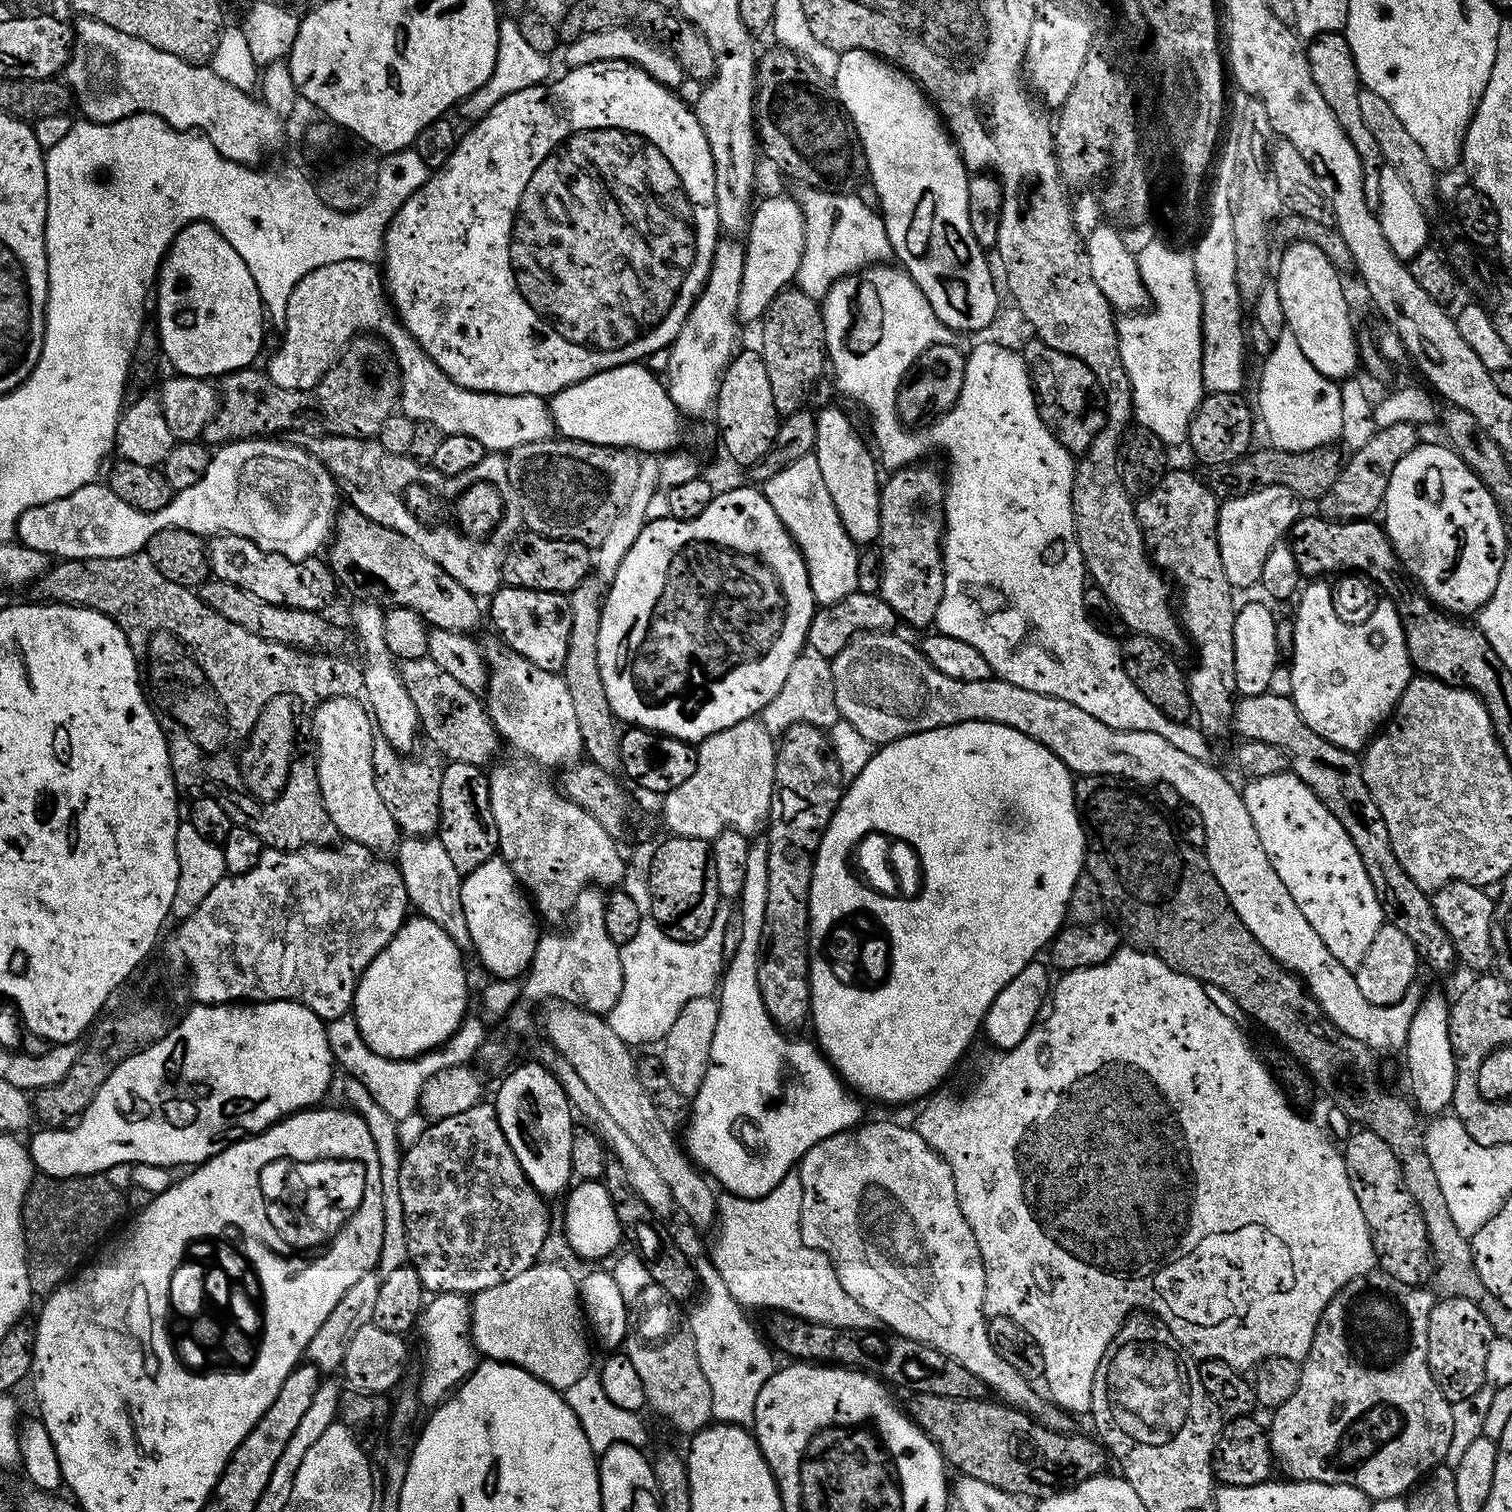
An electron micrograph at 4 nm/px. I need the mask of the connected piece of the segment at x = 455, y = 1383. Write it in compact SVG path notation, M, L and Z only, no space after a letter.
M455 1292L436 1294L427 1301L418 1324L424 1335L424 1381L420 1384L419 1399L435 1406L471 1376L478 1363L476 1345L470 1335L470 1304Z

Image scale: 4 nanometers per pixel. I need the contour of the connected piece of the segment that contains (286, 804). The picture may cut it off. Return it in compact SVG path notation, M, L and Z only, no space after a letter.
M147 551L126 554L122 558L86 558L85 560L60 560L54 563L56 565L49 567L41 575L38 581L40 587L39 599L44 602L53 604L69 604L75 608L89 608L95 612L106 614L126 634L126 642L130 642L130 650L134 650L136 659L136 669L140 675L140 688L144 691L144 697L148 699L148 704L152 708L152 713L156 716L156 721L160 724L162 734L168 743L168 757L172 763L172 777L176 780L176 787L181 793L189 797L209 796L226 810L226 814L232 820L233 825L254 830L258 834L260 841L269 848L307 848L309 846L332 846L337 843L338 833L334 822L331 821L330 815L326 812L326 806L323 804L322 794L318 786L318 774L316 773L316 764L306 764L304 774L292 774L290 784L282 796L262 796L262 762L274 762L274 752L282 752L282 748L302 748L310 739L310 734L294 734L290 736L290 712L280 710L280 698L284 696L282 692L274 692L274 684L284 684L284 674L290 672L290 668L296 668L296 656L288 654L291 649L285 644L275 644L269 640L263 640L258 634L250 634L250 630L242 630L235 622L230 622L230 618L222 618L218 610L210 610L200 601L199 595L191 588L183 588L180 584L170 582L170 578L165 578L150 562Z

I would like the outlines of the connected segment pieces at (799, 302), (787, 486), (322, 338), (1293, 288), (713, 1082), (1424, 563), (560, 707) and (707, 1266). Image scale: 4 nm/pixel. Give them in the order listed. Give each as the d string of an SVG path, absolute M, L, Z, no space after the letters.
M789 286L783 292L779 292L775 298L770 302L768 309L764 311L762 317L762 325L764 324L764 348L762 347L762 355L766 362L766 378L770 378L770 391L774 393L774 406L776 411L780 413L781 417L790 416L795 412L801 411L805 407L804 404L808 400L808 395L812 392L812 387L820 380L820 375L823 374L824 368L826 372L826 365L829 363L828 347L826 346L826 330L824 329L824 313L821 305L815 300L811 300L805 292L800 291L795 286Z
M815 453L804 455L786 466L785 470L763 481L762 491L803 555L817 605L834 605L847 594L855 592L860 550L842 526Z
M366 260L330 262L326 266L310 270L310 274L306 274L296 283L284 311L284 341L281 342L280 349L273 354L272 361L266 365L268 377L287 392L308 392L316 387L316 383L326 374L326 370L332 368L342 349L353 336L375 333L375 328L380 328L379 335L386 341L396 363L400 365L399 411L417 424L430 422L430 426L438 426L438 430L442 430L445 436L467 434L470 438L478 438L484 449L492 454L507 454L526 442L547 440L553 435L552 413L545 397L475 392L466 390L450 378L446 378L446 374L442 374L434 358L430 358L430 354L426 354L426 350L418 346L418 342L394 315L393 309L386 306L386 288L382 283L381 273L375 263Z
M1296 241L1294 244L1287 245L1283 249L1285 252L1278 256L1278 264L1280 260L1280 269L1275 269L1274 283L1278 290L1278 298L1282 298L1282 314L1284 315L1284 323L1288 329L1294 334L1294 339L1298 341L1298 347L1302 350L1302 354L1306 354L1306 359L1314 366L1314 370L1318 370L1323 376L1340 382L1345 378L1351 377L1352 372L1358 368L1358 335L1352 329L1352 316L1348 313L1348 300L1344 297L1344 288L1340 285L1341 273L1330 262L1330 258L1326 258L1326 254L1322 254L1322 250L1318 250L1318 246L1314 246L1310 242Z
M756 838L749 843L748 853L746 854L746 879L742 882L742 890L738 897L738 920L740 916L740 941L736 944L736 953L729 955L726 960L726 967L720 977L718 985L718 999L720 1002L720 1013L718 1014L718 1026L714 1026L714 1042L710 1042L710 1062L706 1070L706 1078L702 1086L696 1091L695 1096L690 1100L690 1115L686 1125L688 1132L688 1144L686 1152L693 1164L701 1172L707 1174L725 1193L733 1196L747 1196L749 1200L757 1200L764 1196L786 1173L793 1171L799 1165L803 1156L808 1153L810 1146L822 1142L839 1132L845 1132L848 1128L857 1127L861 1123L860 1104L857 1093L851 1091L847 1084L840 1079L835 1068L828 1063L827 1056L820 1051L819 1047L811 1039L791 1040L791 1035L785 1034L766 1014L766 1006L762 1002L762 994L758 990L758 962L760 961L760 935L762 934L762 922L764 921L764 911L766 910L766 885L768 884L768 841L764 838Z
M1421 442L1402 458L1402 462L1398 462L1398 466L1394 466L1382 505L1382 527L1388 533L1388 541L1394 546L1405 573L1433 604L1449 614L1476 614L1494 594L1498 578L1509 559L1505 517L1490 490L1486 490L1484 483L1468 469L1464 459L1451 447L1441 444Z
M496 638L483 641L482 651L490 673L486 689L488 717L501 741L544 768L577 763L584 751L584 742L563 675L534 666L534 662L522 658L522 654Z
M690 1222L683 1223L673 1227L672 1241L686 1254L701 1288L686 1326L692 1332L698 1364L710 1385L712 1417L717 1423L748 1428L753 1422L758 1394L776 1370L772 1358L774 1354L763 1337L756 1334L746 1318L745 1309L730 1294L726 1282L713 1264L707 1243L700 1240L699 1229Z

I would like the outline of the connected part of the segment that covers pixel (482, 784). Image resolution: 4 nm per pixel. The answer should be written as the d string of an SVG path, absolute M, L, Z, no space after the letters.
M448 762L440 774L440 827L438 839L446 849L454 870L467 874L497 855L498 826L494 826L494 814L490 810L488 777L485 769L470 762Z

